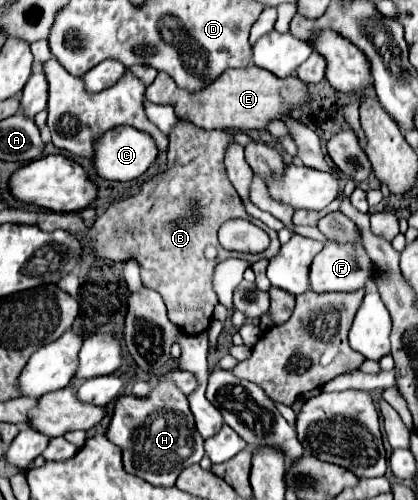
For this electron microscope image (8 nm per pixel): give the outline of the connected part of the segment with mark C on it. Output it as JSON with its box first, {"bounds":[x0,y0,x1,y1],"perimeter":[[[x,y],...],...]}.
{"bounds":[94,126,158,180],"perimeter":[[[118,126],[102,136],[102,140],[96,144],[96,156],[94,156],[94,166],[98,176],[106,180],[134,180],[140,174],[144,174],[158,158],[158,146],[154,138],[146,132],[140,132],[130,126]]]}

